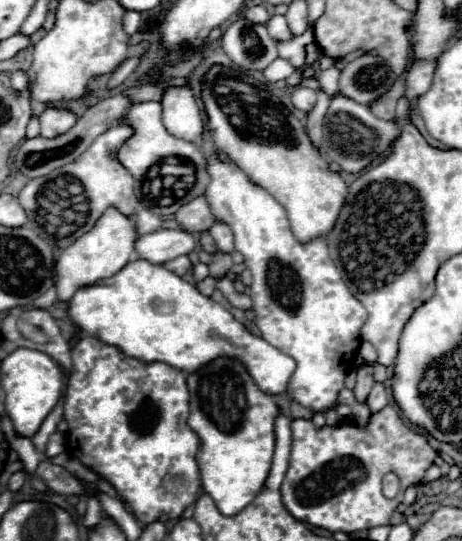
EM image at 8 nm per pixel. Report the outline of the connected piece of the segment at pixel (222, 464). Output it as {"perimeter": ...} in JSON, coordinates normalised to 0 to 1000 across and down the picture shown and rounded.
{"perimeter":[[[502,660],[459,664],[429,686],[411,689],[403,704],[411,723],[407,786],[433,808],[424,852],[433,863],[437,904],[468,926],[481,952],[515,952],[528,937],[545,930],[584,874],[584,856],[593,841],[593,771],[602,767],[602,749],[550,708],[524,667]]]}

